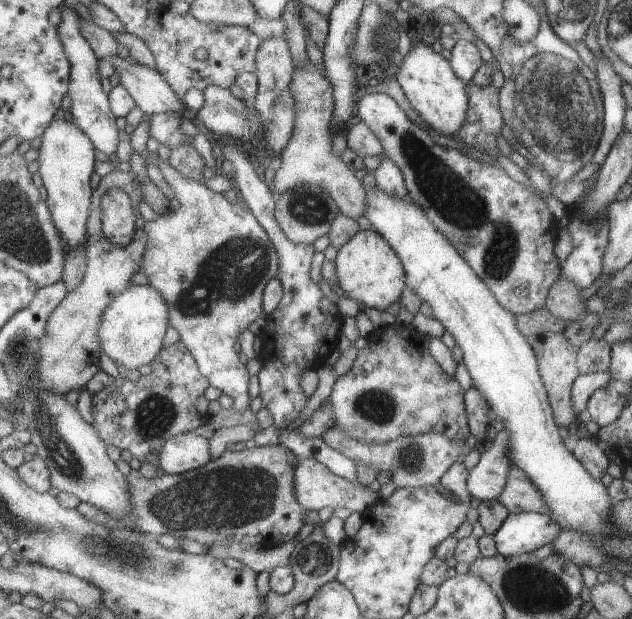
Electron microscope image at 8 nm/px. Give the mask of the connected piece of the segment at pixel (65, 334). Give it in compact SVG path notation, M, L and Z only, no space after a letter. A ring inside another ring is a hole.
M112 171L100 178L100 183L93 189L91 215L87 222L89 239L87 242L88 266L81 285L68 293L60 306L50 317L46 334L41 338L41 359L39 373L43 391L54 391L65 395L70 390L84 389L100 372L101 343L100 329L107 308L132 286L132 278L142 272L144 257L147 255L149 236L147 221L142 218L140 204L145 202L143 184L130 171ZM112 187L125 190L132 198L137 214L137 233L130 246L116 246L105 235L102 222L102 199L104 193Z

